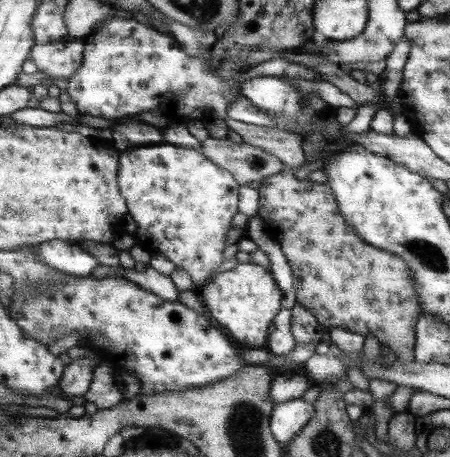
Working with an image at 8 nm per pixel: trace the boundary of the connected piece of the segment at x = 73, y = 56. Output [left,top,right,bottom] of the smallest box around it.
[30,38,86,83]

